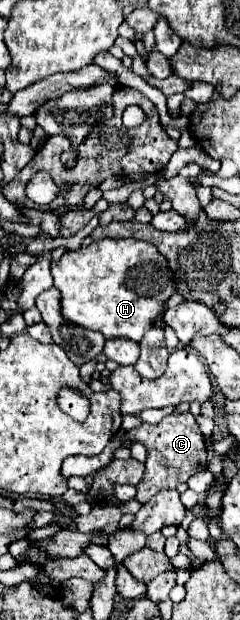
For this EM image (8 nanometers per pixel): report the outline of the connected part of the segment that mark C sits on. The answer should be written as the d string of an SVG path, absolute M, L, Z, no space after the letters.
M184 412L184 414L170 414L166 416L160 424L146 424L142 422L136 428L128 430L128 432L118 432L110 442L108 446L104 448L102 454L98 456L68 456L62 464L62 474L66 478L70 476L88 476L88 474L94 474L96 470L100 470L100 466L106 466L110 460L112 460L112 454L118 446L122 446L122 442L142 442L148 450L148 458L146 458L146 472L144 472L144 478L140 480L140 484L136 486L138 488L138 494L136 494L136 500L138 502L148 502L152 496L156 496L160 490L164 488L176 488L180 482L188 482L190 476L198 474L200 470L206 470L206 444L204 444L204 436L198 428L198 422L196 418L190 414L190 412Z

